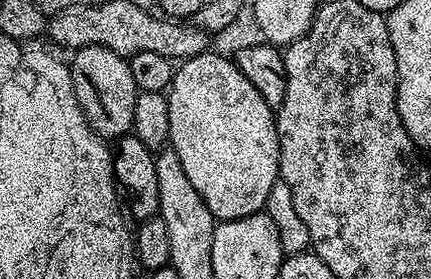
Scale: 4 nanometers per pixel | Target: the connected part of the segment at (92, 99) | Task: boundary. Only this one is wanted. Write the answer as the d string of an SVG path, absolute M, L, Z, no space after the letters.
M88 46L72 51L71 58L73 91L85 122L103 139L120 140L126 137L133 128L139 93L128 61L102 46Z

